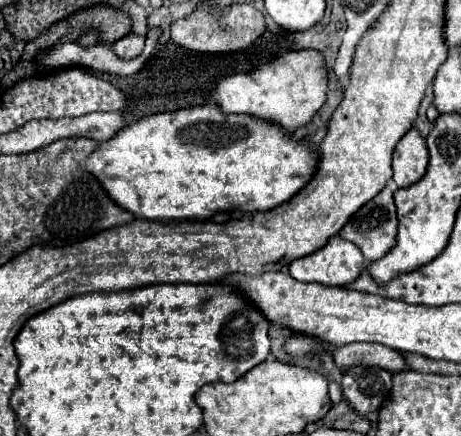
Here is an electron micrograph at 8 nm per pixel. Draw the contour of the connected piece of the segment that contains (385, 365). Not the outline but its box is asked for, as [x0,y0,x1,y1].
[333,343,409,371]

